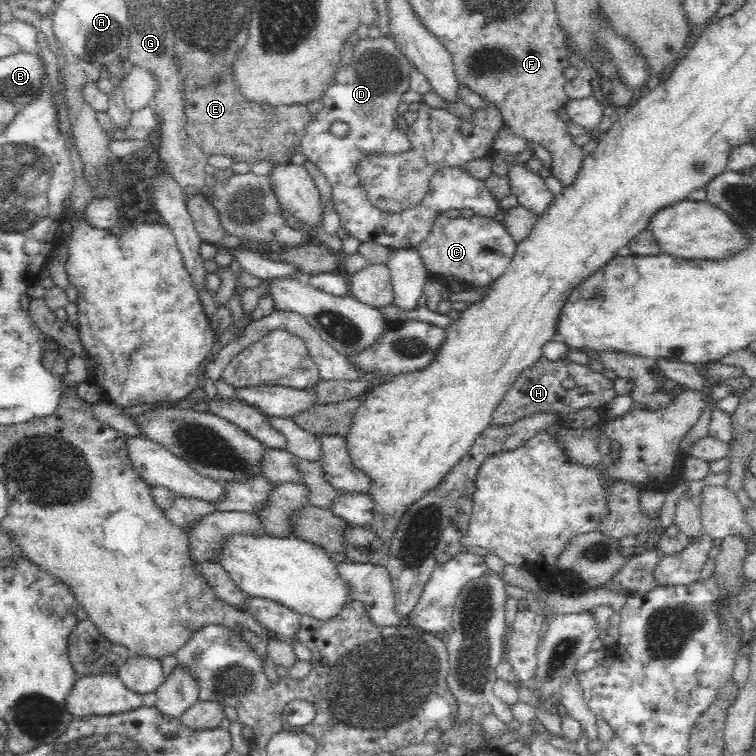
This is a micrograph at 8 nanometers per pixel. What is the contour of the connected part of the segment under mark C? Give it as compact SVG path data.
M444 214L439 215L430 228L428 238L425 238L414 249L420 255L428 277L450 287L446 278L454 276L459 284L466 284L472 288L480 289L489 286L497 278L500 278L508 268L508 264L514 256L516 241L510 237L506 227L500 219L480 218L448 218Z

